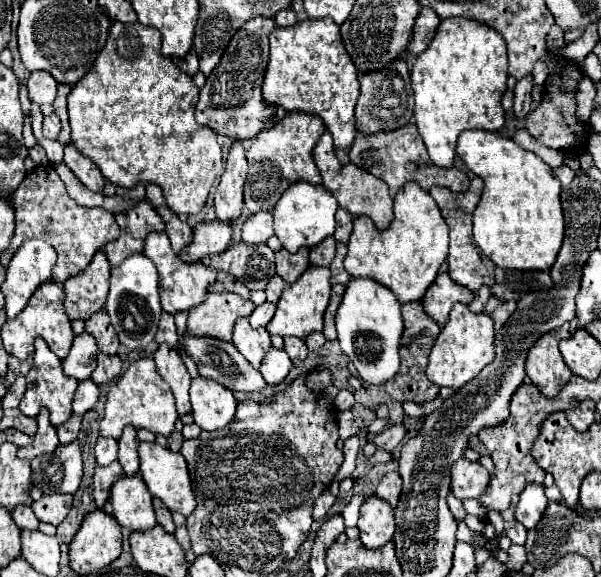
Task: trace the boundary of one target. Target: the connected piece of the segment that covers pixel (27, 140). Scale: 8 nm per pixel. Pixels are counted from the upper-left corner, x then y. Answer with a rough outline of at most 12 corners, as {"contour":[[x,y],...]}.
{"contour":[[32,114],[24,116],[24,144],[40,146],[32,132]]}

